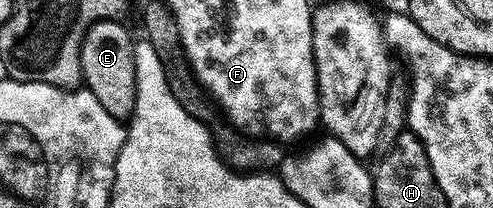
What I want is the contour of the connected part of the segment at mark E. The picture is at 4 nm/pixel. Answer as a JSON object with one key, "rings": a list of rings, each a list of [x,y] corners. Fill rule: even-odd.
{"rings":[[[97,20],[83,35],[79,49],[79,69],[86,89],[91,91],[109,116],[130,119],[135,111],[135,42],[119,20]]]}

